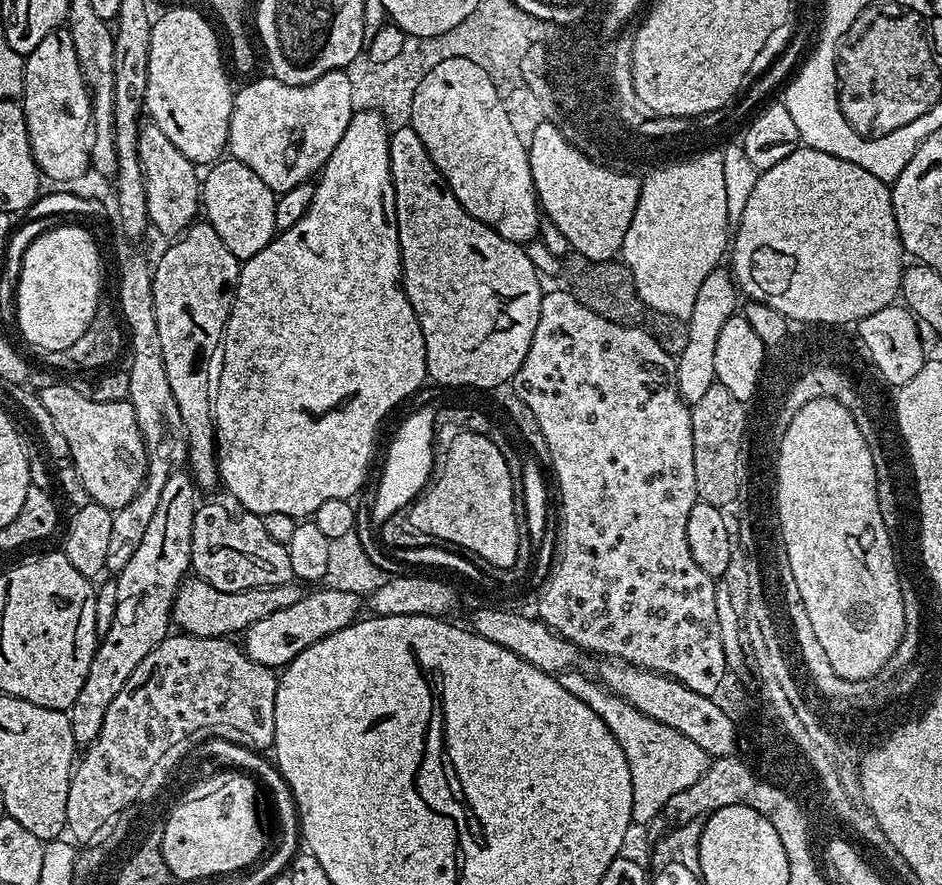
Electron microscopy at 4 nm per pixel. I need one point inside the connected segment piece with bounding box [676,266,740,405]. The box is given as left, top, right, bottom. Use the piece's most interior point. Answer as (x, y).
(716, 302)

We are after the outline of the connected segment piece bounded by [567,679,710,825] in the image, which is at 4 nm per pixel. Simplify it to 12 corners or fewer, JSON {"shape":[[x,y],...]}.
{"shape":[[569,679],[630,766],[632,818],[648,824],[710,757],[604,684]]}

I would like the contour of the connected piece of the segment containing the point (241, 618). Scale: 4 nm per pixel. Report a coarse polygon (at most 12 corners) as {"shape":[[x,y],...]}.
{"shape":[[183,581],[171,619],[190,636],[232,638],[294,606],[303,583],[223,592]]}

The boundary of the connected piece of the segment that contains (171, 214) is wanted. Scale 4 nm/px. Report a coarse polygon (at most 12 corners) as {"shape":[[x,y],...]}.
{"shape":[[141,127],[149,225],[183,236],[202,212],[202,176],[162,130]]}

